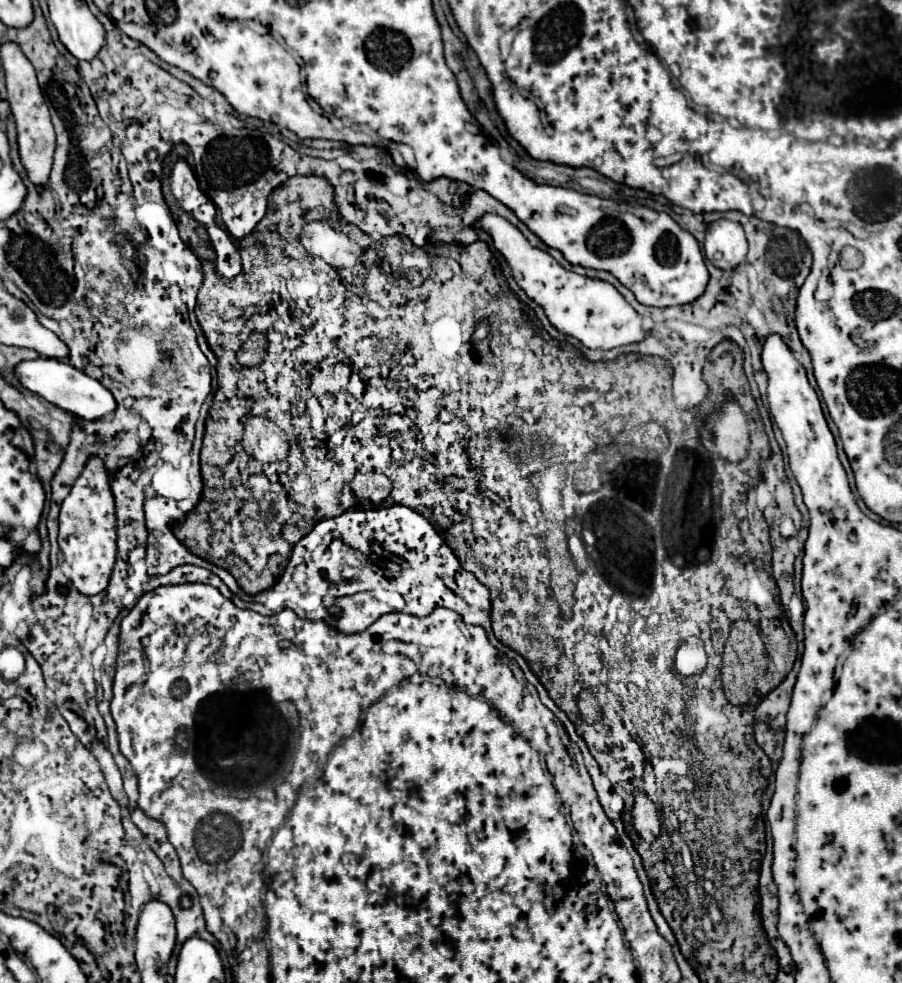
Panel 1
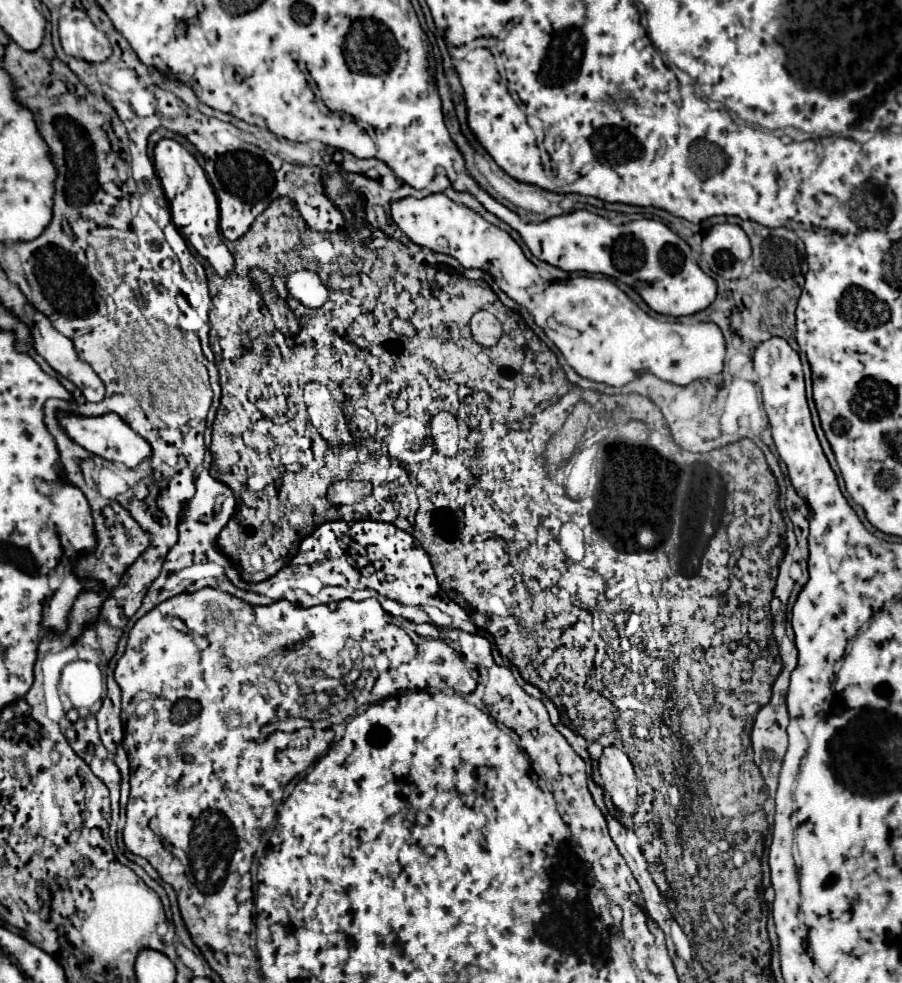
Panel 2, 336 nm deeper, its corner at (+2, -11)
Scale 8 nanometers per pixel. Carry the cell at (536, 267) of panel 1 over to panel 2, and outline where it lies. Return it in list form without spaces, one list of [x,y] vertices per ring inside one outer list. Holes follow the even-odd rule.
[[[435,193],[425,199],[401,199],[397,203],[391,203],[391,219],[399,225],[399,229],[417,245],[427,247],[437,253],[445,253],[455,257],[463,267],[483,269],[489,271],[495,279],[495,283],[505,291],[513,301],[523,305],[535,319],[535,323],[545,331],[545,335],[555,343],[555,347],[563,353],[567,363],[585,379],[623,387],[633,377],[641,373],[653,373],[663,381],[687,385],[695,379],[705,379],[719,375],[723,369],[723,357],[725,357],[725,341],[721,335],[721,329],[713,323],[669,323],[669,321],[657,321],[645,311],[637,307],[615,283],[609,279],[593,279],[593,277],[575,277],[569,281],[555,281],[545,283],[537,267],[523,255],[521,247],[513,241],[513,237],[485,221],[479,213],[467,209],[465,205],[453,203],[447,195]]]

